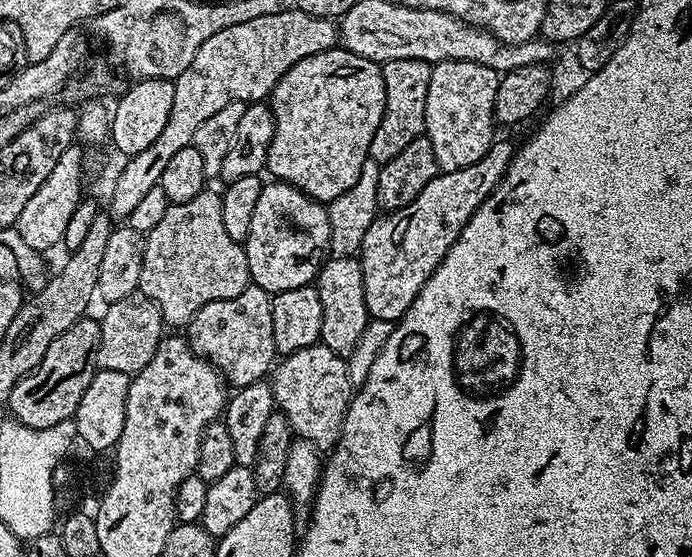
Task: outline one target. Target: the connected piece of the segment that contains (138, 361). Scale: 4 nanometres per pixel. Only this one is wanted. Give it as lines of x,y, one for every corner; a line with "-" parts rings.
131,292
126,298
107,305
104,316
99,317
100,347
94,353
94,364
97,369
118,370
135,374
154,358
160,341
166,332
166,325
156,303
146,298
143,292

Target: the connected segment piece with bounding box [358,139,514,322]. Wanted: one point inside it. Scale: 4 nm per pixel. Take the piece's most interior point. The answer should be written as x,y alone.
400,252

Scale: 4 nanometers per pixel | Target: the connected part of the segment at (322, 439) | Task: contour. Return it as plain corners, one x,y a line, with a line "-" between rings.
319,342
311,344
297,352
287,353
275,365
270,376
270,383
272,394
276,399
277,409
284,413
284,417
290,422
293,433
299,439
312,441
320,450
331,450
339,444
340,431
344,425
346,410
350,406
354,395
354,387
347,374
347,359
345,357
334,354
334,350
330,350

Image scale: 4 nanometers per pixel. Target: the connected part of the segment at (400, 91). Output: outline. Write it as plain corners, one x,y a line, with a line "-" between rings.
398,58
394,62
382,65
382,82
386,86
386,110
382,114
382,122
378,122
378,130
374,130
374,138
370,138
369,157
377,164
390,162
405,146
410,146
414,138
424,135
426,122
426,90
430,90
430,74
432,65
425,60
414,58

